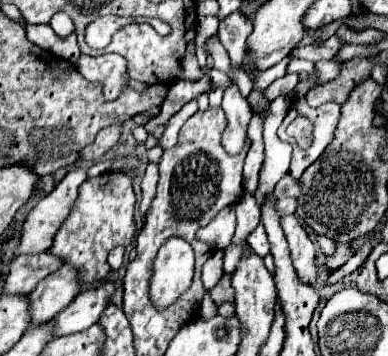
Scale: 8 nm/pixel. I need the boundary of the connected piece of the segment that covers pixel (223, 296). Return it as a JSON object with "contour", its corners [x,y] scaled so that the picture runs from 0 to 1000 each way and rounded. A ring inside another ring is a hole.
{"contour":[[[580,767],[564,784],[564,795],[549,812],[539,812],[539,829],[544,829],[554,857],[606,851],[606,829],[601,829],[601,806],[595,806],[595,778],[601,778],[601,767]]]}

